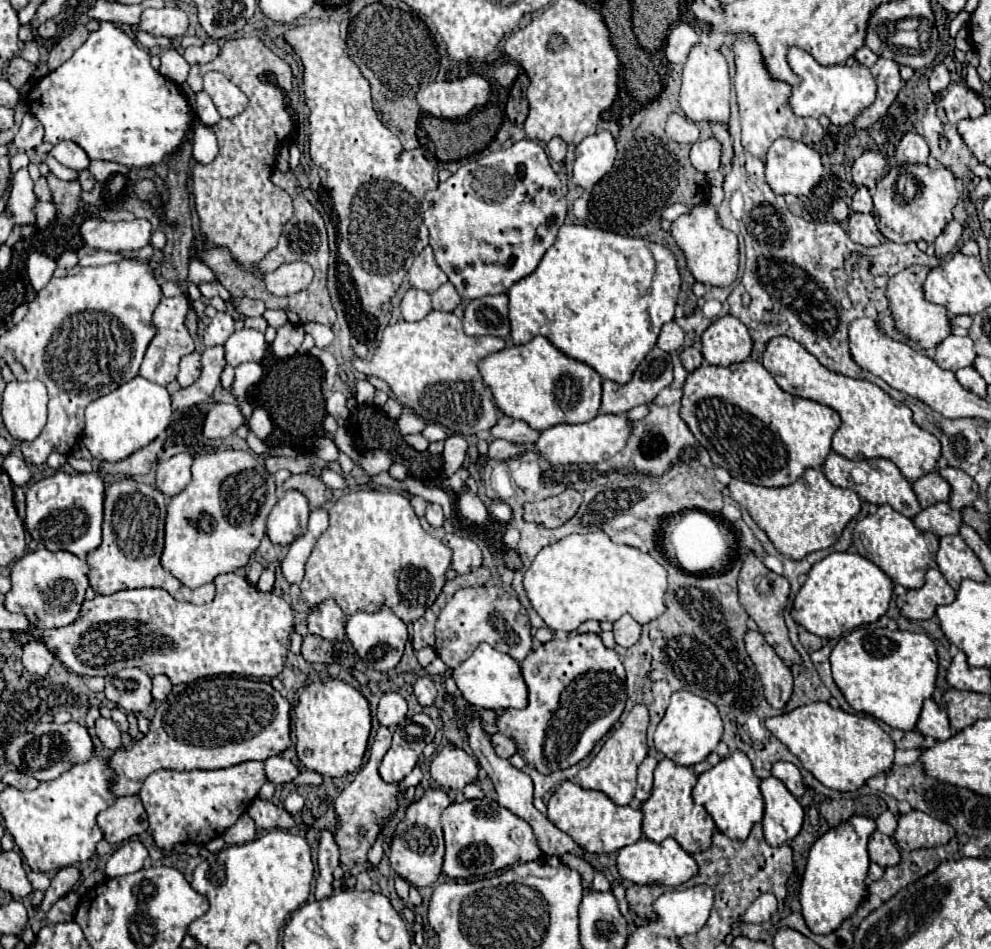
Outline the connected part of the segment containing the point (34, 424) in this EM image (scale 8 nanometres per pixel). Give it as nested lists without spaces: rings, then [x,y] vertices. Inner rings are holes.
[[[41,380],[12,381],[1,398],[3,424],[15,440],[35,440],[47,424],[48,393]]]

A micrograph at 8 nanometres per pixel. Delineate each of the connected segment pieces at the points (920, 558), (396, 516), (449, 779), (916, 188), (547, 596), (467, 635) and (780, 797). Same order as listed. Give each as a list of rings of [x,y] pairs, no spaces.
[[[883,504],[875,514],[867,514],[855,524],[853,546],[863,558],[879,566],[895,584],[901,584],[903,588],[921,588],[925,584],[925,572],[935,566],[939,538],[931,532],[917,530],[907,516]]]
[[[351,490],[333,502],[329,508],[329,528],[315,542],[313,552],[305,564],[303,600],[313,610],[321,602],[335,600],[343,612],[343,618],[359,610],[379,610],[387,604],[403,622],[415,622],[437,600],[445,572],[451,566],[453,552],[441,542],[441,538],[425,532],[409,500],[395,490]]]
[[[443,746],[431,762],[431,778],[447,790],[461,790],[477,780],[477,762],[457,746]]]
[[[927,164],[893,166],[885,178],[877,182],[873,204],[877,212],[877,228],[891,242],[933,242],[953,220],[953,208],[961,194],[955,174],[949,168],[929,168]]]
[[[589,532],[589,534],[571,534],[551,546],[545,546],[525,572],[523,588],[531,606],[551,630],[573,632],[587,620],[615,622],[623,614],[631,614],[639,624],[647,624],[665,612],[663,596],[667,588],[667,572],[647,552],[615,544],[605,532]]]
[[[473,586],[473,588],[465,588],[459,590],[449,602],[447,606],[441,610],[439,618],[437,618],[437,626],[435,626],[435,652],[437,656],[449,666],[449,668],[457,668],[461,662],[465,662],[473,650],[481,644],[487,642],[491,644],[495,650],[509,654],[513,660],[521,662],[529,652],[531,652],[531,634],[529,634],[529,616],[527,610],[521,606],[521,602],[507,594],[503,588],[495,588],[495,586]]]
[[[773,776],[761,780],[761,794],[765,800],[763,834],[771,846],[791,842],[803,824],[803,808],[785,784]]]

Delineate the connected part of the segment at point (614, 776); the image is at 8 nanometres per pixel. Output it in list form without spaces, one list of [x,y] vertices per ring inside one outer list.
[[[635,704],[635,708],[627,714],[627,718],[621,722],[621,726],[605,740],[599,754],[591,760],[591,764],[583,770],[579,770],[575,782],[589,790],[599,790],[607,794],[615,804],[627,806],[635,796],[635,780],[637,780],[637,768],[647,756],[647,726],[649,726],[649,712],[643,704]]]

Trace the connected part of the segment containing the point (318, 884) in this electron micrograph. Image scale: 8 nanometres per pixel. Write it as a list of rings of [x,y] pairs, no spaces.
[[[321,870],[321,874],[315,880],[315,900],[323,900],[329,898],[333,894],[333,876],[325,870]]]

